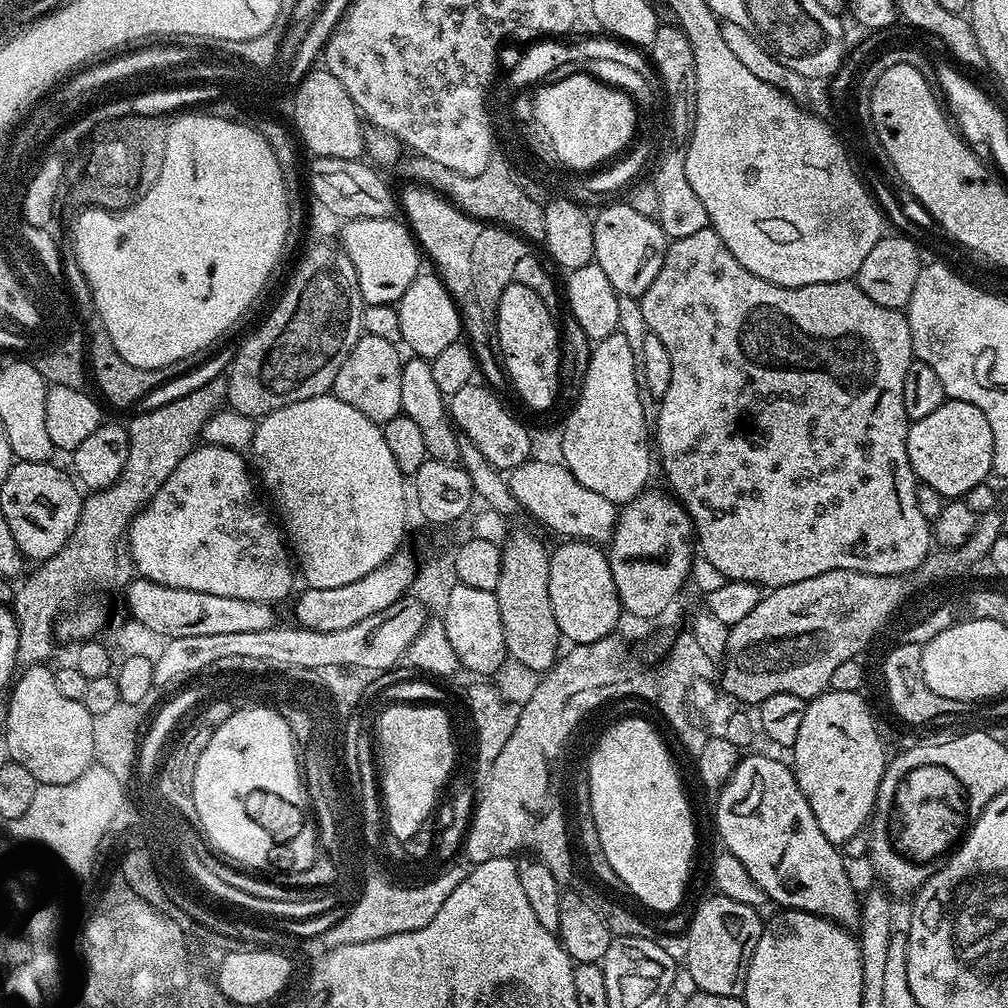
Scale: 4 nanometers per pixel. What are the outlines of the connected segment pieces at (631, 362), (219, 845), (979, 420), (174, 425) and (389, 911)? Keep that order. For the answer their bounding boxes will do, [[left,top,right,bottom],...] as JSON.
[[562,330,654,506],[194,706,318,874],[906,399,994,498],[10,378,228,666],[324,867,466,949]]

